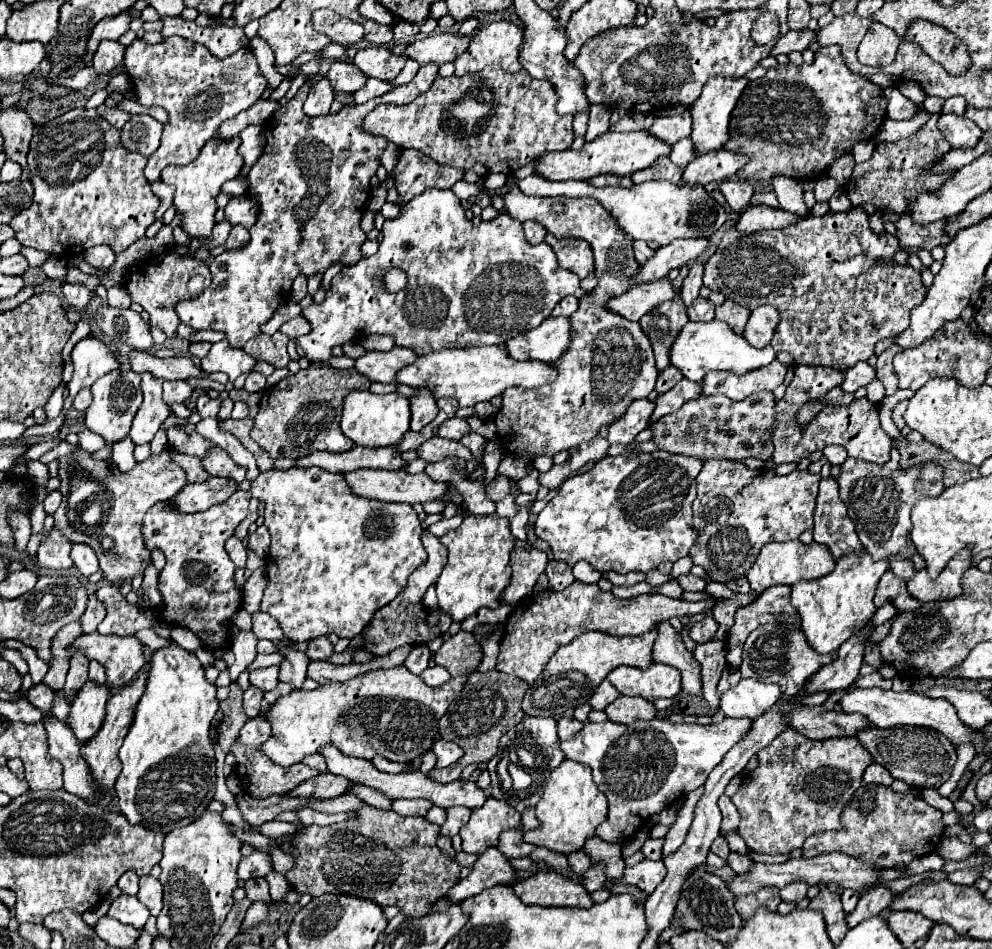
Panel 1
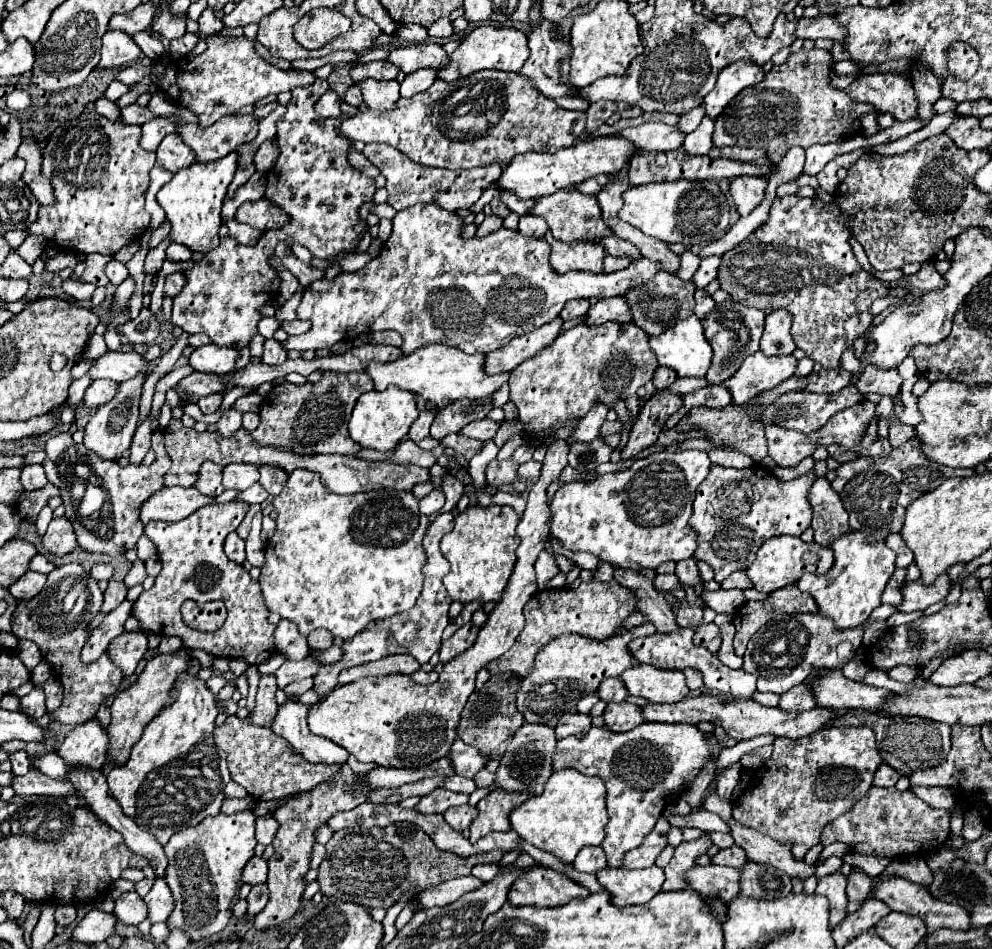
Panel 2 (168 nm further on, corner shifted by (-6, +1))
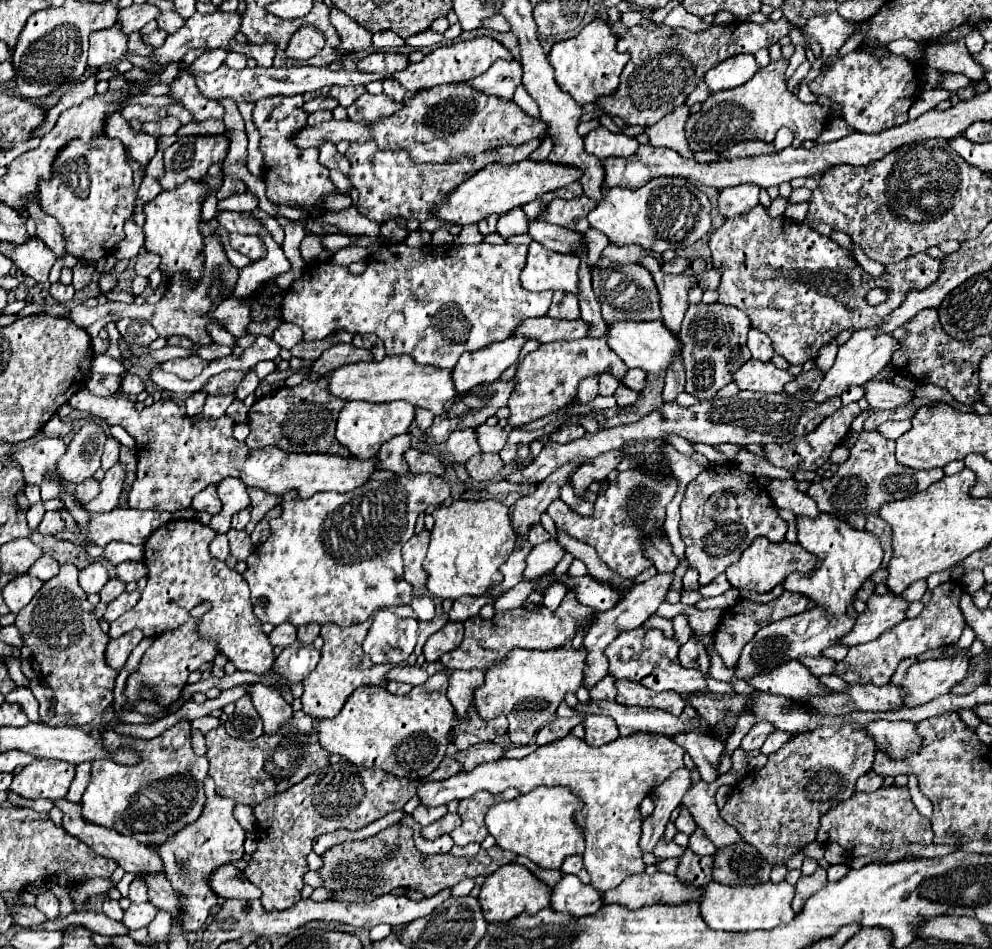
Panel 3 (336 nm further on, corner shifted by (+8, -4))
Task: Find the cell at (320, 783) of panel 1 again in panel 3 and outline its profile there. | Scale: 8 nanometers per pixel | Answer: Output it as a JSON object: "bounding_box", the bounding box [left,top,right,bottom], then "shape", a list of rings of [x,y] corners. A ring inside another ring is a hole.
{"bounding_box":[428,756,462,780],"shape":[[[446,756],[440,766],[436,768],[436,772],[432,772],[432,776],[428,776],[428,780],[442,780],[442,778],[450,778],[454,774],[458,774],[462,768],[462,764],[454,758],[454,756]]]}

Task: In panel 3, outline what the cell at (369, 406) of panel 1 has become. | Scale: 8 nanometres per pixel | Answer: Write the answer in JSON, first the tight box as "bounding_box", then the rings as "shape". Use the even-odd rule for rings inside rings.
{"bounding_box":[336,400,414,460],"shape":[[[398,400],[390,404],[366,404],[366,402],[346,402],[346,406],[338,414],[338,426],[336,426],[336,440],[350,450],[354,458],[368,460],[374,458],[376,452],[384,442],[390,438],[408,432],[412,420],[414,420],[412,404]]]}

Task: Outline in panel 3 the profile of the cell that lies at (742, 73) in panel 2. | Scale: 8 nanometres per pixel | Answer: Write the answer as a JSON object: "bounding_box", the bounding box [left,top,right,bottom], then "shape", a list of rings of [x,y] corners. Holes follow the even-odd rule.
{"bounding_box":[704,54,760,92],"shape":[[[738,54],[732,58],[726,58],[720,66],[712,68],[704,80],[710,88],[710,92],[736,88],[738,84],[744,84],[754,78],[754,74],[760,70],[756,64],[756,58],[752,54]]]}

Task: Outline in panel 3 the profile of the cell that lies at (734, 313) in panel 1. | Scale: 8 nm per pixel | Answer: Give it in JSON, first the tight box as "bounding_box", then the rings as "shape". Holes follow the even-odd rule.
{"bounding_box":[680,304,750,400],"shape":[[[692,304],[682,320],[680,340],[686,368],[686,392],[698,400],[712,400],[720,388],[734,382],[734,372],[750,360],[746,334],[750,320],[742,310],[724,304]]]}

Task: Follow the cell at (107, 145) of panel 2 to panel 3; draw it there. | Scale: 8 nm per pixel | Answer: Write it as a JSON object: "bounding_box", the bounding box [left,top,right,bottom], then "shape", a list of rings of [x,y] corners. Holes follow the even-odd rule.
{"bounding_box":[40,136,136,262],"shape":[[[100,136],[100,140],[92,140],[92,144],[84,144],[82,140],[72,140],[72,144],[68,144],[68,148],[64,148],[64,152],[60,152],[60,156],[56,158],[52,180],[40,182],[40,208],[62,224],[68,252],[76,258],[86,258],[94,262],[104,258],[98,256],[98,252],[114,250],[116,244],[124,238],[124,222],[134,212],[134,200],[136,200],[136,190],[132,180],[132,168],[128,164],[124,146],[120,144],[120,140],[112,140],[108,136]]]}

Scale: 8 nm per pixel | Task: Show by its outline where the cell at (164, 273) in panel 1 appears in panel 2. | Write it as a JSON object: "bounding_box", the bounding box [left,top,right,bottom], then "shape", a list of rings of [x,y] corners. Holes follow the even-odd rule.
{"bounding_box":[164,271,186,299],"shape":[[[180,271],[180,273],[172,273],[172,275],[168,275],[166,281],[164,281],[164,297],[174,299],[174,297],[182,291],[184,285],[186,285],[186,275],[184,275],[182,271]]]}

